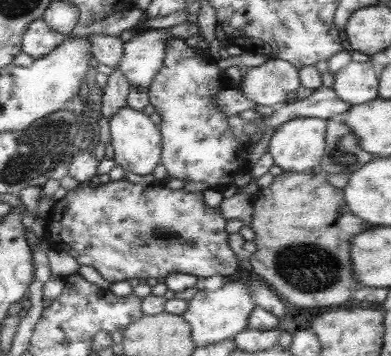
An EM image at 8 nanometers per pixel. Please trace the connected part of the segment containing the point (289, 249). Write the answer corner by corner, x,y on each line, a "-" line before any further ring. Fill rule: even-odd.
284,171
280,175
274,177
274,181
270,187
263,187
258,190
252,197
253,213
252,221
250,222
250,228
254,231
256,243
256,252
250,260
250,266
252,272
258,274
262,280
269,284
272,289
290,306
303,306
303,308
319,308
319,306
329,306
329,304
341,304
351,299
349,296
353,294
359,287
359,284
353,280
353,274
351,274
351,264
349,264
349,242
351,242
351,236
353,234
358,235
359,232
369,230
371,227
368,222
363,222
363,219
358,215
351,214
351,211
347,208
344,193
342,188
337,188
329,185
325,180
324,173
294,173

